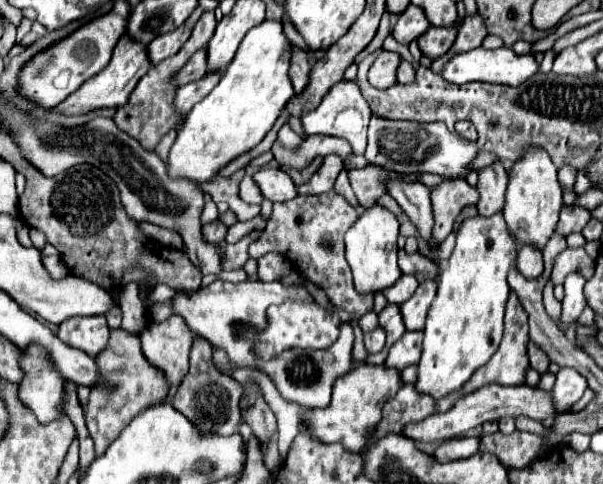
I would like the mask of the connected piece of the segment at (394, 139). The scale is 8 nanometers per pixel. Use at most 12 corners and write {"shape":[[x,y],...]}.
{"shape":[[373,115],[365,159],[465,177],[477,155],[443,121]]}

